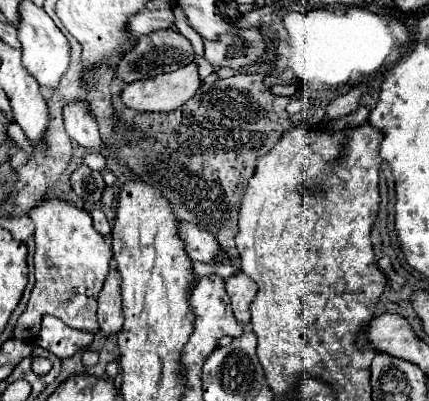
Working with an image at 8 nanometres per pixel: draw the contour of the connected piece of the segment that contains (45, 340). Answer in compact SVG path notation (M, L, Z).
M45 315L39 337L35 339L35 345L47 349L59 359L67 359L67 357L73 357L77 351L85 349L91 341L93 341L93 333L71 329L63 321L51 315Z

